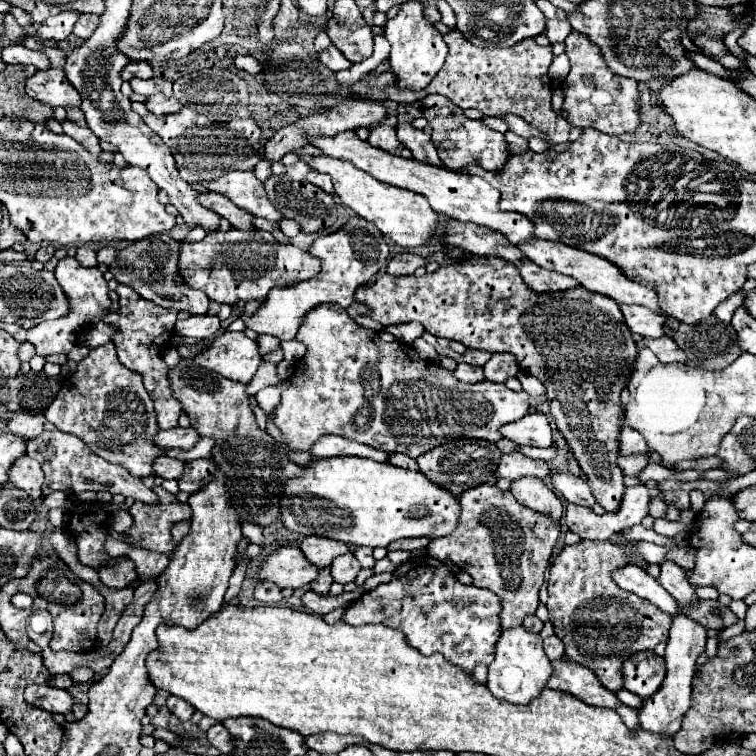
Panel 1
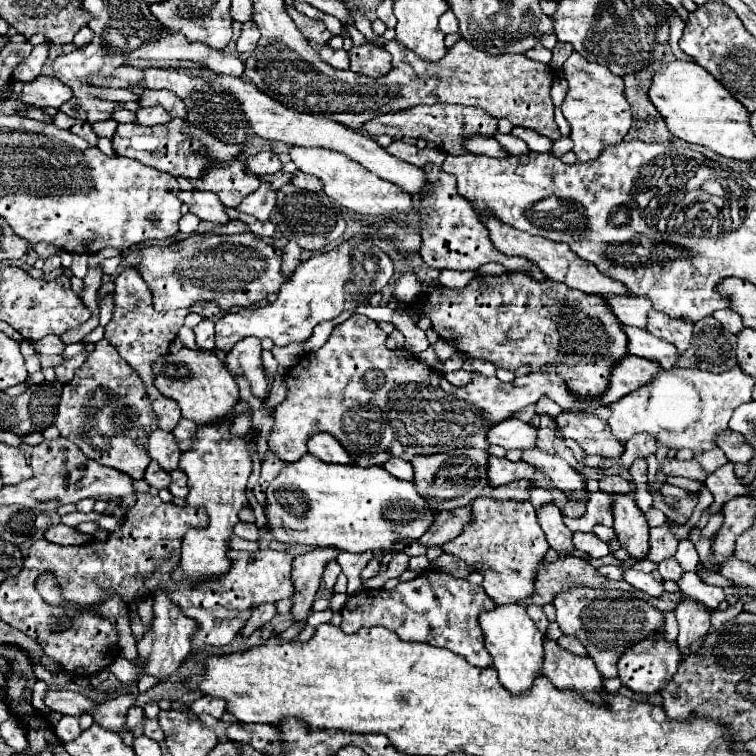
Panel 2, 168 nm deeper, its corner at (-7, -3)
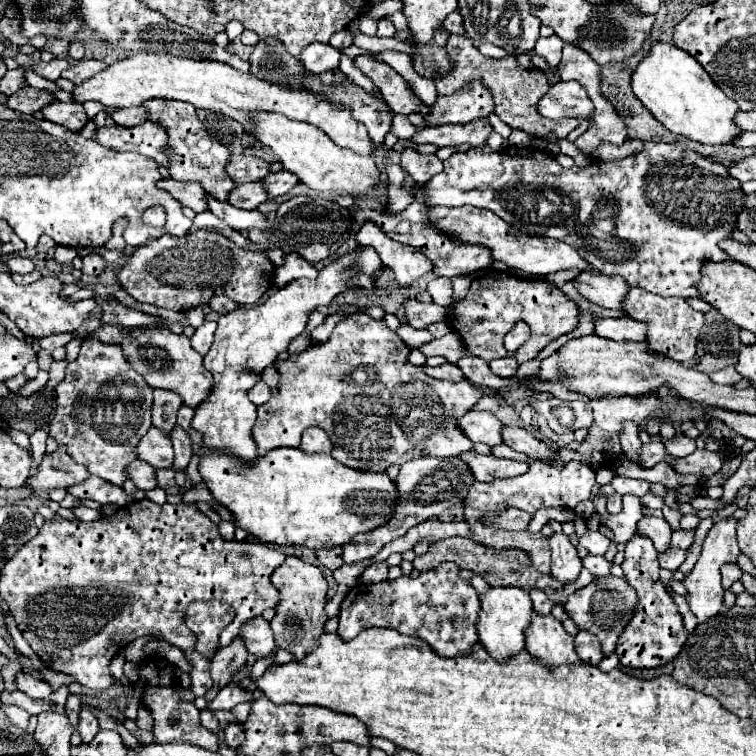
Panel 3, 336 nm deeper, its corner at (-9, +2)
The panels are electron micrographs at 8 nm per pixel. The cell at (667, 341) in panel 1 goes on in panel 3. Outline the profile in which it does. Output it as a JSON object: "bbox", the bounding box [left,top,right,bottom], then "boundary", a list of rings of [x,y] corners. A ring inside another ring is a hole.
{"bbox":[595,317,647,343],"boundary":[[[615,317],[615,319],[597,319],[595,333],[601,337],[609,337],[619,343],[639,343],[647,337],[647,325],[639,323],[631,317]]]}

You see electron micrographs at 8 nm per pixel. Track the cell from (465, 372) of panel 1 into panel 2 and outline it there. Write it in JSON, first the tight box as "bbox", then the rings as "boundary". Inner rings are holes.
{"bbox":[445,370,473,386],"boundary":[[[457,370],[457,372],[449,372],[449,374],[445,374],[445,378],[447,378],[447,382],[453,384],[453,386],[465,386],[465,384],[471,382],[473,376],[471,376],[471,372]]]}

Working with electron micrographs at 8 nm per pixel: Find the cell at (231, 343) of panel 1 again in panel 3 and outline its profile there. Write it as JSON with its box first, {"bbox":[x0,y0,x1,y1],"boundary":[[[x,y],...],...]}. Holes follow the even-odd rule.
{"bbox":[249,381,271,405],"boundary":[[[257,381],[255,387],[249,391],[249,397],[251,397],[251,401],[255,401],[255,405],[263,405],[263,403],[269,401],[271,391],[269,391],[265,381]]]}

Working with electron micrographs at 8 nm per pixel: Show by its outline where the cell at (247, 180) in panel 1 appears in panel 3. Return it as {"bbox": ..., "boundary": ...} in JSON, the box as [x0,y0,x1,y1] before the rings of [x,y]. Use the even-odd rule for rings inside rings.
{"bbox":[143,99,235,201],"boundary":[[[151,99],[143,103],[149,111],[149,121],[155,121],[163,125],[169,133],[171,141],[171,163],[169,163],[169,173],[177,181],[197,181],[207,189],[209,195],[213,195],[219,201],[227,201],[229,193],[235,189],[235,181],[227,177],[227,163],[229,163],[229,149],[215,141],[203,123],[197,119],[195,107],[183,103],[183,101],[171,101],[171,99]]]}

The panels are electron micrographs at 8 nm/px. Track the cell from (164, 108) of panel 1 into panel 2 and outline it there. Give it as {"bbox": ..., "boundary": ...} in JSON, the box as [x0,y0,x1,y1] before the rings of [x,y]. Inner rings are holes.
{"bbox":[135,106,171,126],"boundary":[[[161,106],[137,108],[137,110],[135,110],[135,124],[155,126],[155,124],[167,124],[169,120],[171,120],[171,116],[169,116]]]}

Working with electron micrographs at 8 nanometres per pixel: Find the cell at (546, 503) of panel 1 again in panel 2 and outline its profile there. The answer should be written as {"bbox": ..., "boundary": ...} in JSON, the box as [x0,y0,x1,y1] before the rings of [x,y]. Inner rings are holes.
{"bbox":[537,504,575,556],"boundary":[[[549,504],[549,506],[543,506],[537,510],[537,518],[545,532],[549,548],[553,548],[559,556],[569,556],[575,550],[575,546],[571,542],[573,532],[563,524],[561,510],[557,506]]]}

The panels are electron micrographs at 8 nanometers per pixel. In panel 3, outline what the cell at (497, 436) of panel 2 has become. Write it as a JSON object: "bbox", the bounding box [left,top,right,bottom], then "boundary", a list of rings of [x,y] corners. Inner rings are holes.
{"bbox":[459,411,503,445],"boundary":[[[471,411],[459,419],[459,427],[471,437],[475,443],[501,445],[503,443],[503,421],[489,411]]]}

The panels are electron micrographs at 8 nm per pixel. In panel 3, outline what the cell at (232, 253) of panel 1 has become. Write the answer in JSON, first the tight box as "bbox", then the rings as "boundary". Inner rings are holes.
{"bbox":[117,229,275,309],"boundary":[[[199,229],[183,237],[163,237],[141,245],[117,277],[121,287],[139,303],[149,303],[165,309],[189,309],[207,303],[213,295],[227,295],[229,299],[255,305],[263,293],[269,291],[275,277],[275,265],[267,257],[269,247],[259,243],[255,249],[241,249],[231,239],[217,231]]]}

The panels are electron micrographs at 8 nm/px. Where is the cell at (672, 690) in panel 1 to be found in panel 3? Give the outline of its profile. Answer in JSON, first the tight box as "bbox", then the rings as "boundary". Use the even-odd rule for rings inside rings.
{"bbox":[681,517,739,623],"boundary":[[[735,517],[719,519],[709,529],[709,533],[707,533],[707,537],[703,541],[703,549],[701,549],[699,561],[695,563],[691,573],[687,573],[685,579],[681,581],[683,587],[687,589],[687,595],[683,595],[683,597],[689,603],[689,609],[695,613],[699,623],[705,623],[709,617],[715,617],[722,610],[724,590],[717,589],[717,585],[721,583],[721,567],[725,563],[735,563],[737,557],[739,557],[739,545],[737,545],[737,537],[735,537],[735,527],[737,527],[737,519]]]}

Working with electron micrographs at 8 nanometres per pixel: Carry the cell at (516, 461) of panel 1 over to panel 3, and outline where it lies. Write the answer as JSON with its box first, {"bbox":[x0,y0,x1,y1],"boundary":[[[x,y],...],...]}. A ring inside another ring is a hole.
{"bbox":[461,451,529,481],"boundary":[[[467,451],[461,455],[469,461],[471,471],[475,473],[477,481],[491,481],[499,477],[515,477],[529,469],[529,463],[517,463],[509,459],[499,459],[493,455],[479,455],[475,451]]]}

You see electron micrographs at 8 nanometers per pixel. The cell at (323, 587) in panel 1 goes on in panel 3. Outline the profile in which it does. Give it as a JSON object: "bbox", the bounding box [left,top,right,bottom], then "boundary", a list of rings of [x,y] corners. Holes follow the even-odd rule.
{"bbox":[317,547,343,571],"boundary":[[[335,547],[335,549],[321,549],[317,551],[317,559],[323,567],[335,571],[343,565],[343,559],[341,559],[341,547]]]}

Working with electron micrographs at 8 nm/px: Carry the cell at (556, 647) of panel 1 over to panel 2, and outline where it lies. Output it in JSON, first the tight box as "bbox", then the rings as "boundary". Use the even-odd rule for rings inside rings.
{"bbox":[557,636,587,656],"boundary":[[[561,636],[557,642],[559,642],[559,646],[563,646],[565,650],[569,650],[569,652],[573,652],[577,656],[587,656],[585,646],[577,638],[573,638],[573,636]]]}

